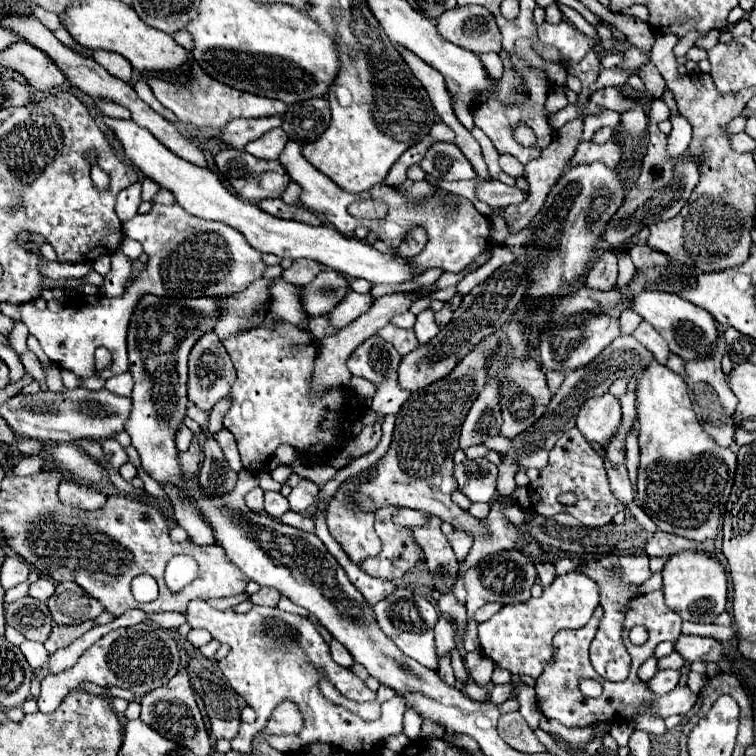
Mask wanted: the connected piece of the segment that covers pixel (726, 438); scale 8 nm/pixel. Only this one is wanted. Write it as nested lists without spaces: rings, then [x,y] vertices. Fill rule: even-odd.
[[[717,323],[719,334],[719,346],[717,352],[705,360],[693,360],[693,362],[685,362],[685,370],[687,370],[687,386],[689,386],[689,394],[691,394],[691,402],[693,402],[693,410],[697,414],[697,420],[701,422],[703,430],[723,448],[731,448],[735,452],[737,444],[735,444],[735,424],[733,424],[733,414],[735,414],[735,406],[737,406],[737,396],[731,392],[725,374],[721,370],[721,356],[725,352],[724,329]]]

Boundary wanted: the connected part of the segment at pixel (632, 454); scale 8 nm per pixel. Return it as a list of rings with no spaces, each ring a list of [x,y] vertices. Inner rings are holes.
[[[633,430],[629,434],[629,440],[627,440],[627,458],[625,458],[625,464],[627,464],[627,470],[629,470],[629,478],[631,478],[631,484],[635,488],[637,484],[637,468],[639,468],[639,446],[637,446],[637,430]]]

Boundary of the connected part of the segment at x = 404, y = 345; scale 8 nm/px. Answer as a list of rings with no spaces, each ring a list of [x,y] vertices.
[[[393,324],[383,326],[383,328],[377,332],[377,336],[381,336],[385,342],[393,344],[393,348],[395,348],[401,356],[409,354],[411,350],[415,350],[415,348],[419,346],[413,330],[403,330],[403,328],[393,326]]]

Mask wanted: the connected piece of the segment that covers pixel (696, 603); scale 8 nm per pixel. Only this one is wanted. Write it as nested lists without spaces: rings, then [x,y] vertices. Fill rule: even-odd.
[[[683,550],[667,558],[663,568],[663,584],[665,584],[665,604],[681,614],[687,622],[711,624],[715,616],[725,610],[727,604],[727,572],[725,566],[707,552],[701,550]]]

